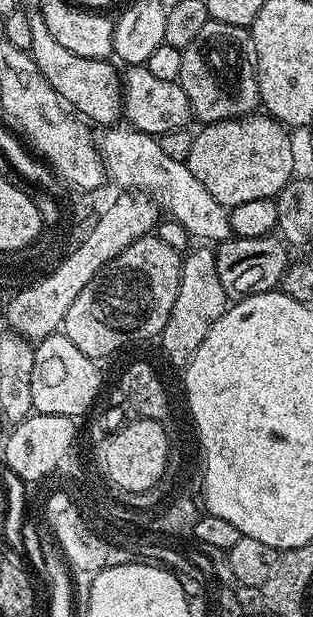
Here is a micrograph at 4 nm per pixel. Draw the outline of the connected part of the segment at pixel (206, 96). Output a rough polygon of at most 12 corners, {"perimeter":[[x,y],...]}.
{"perimeter":[[208,19],[179,86],[212,125],[260,108],[250,28]]}

